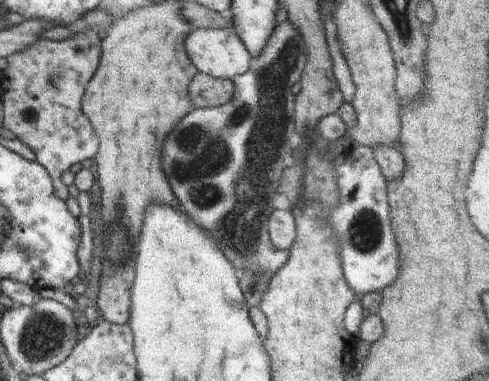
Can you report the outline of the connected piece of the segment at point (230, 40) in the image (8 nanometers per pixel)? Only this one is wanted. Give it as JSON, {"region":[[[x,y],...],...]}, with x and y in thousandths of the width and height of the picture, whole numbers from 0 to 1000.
{"region":[[[474,71],[397,76],[380,100],[378,131],[411,192],[474,213],[505,189],[515,157]]]}

